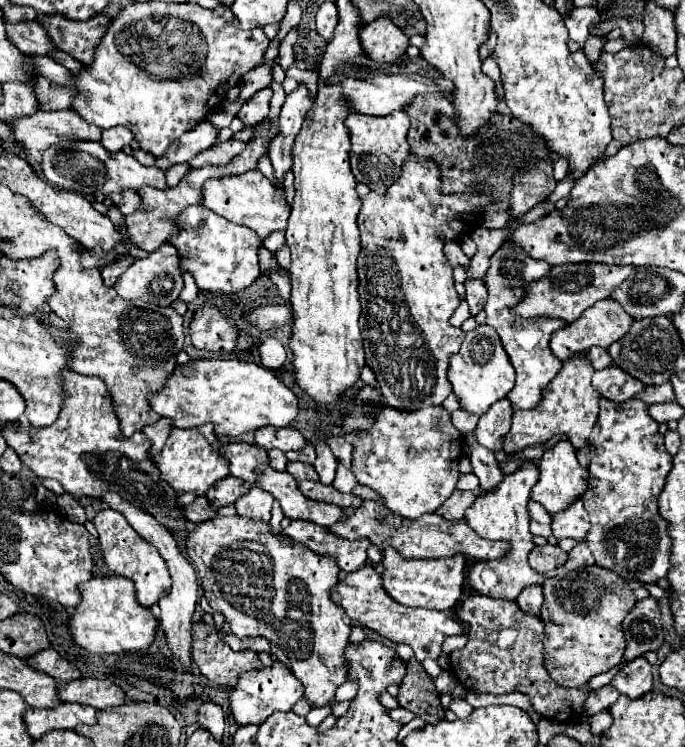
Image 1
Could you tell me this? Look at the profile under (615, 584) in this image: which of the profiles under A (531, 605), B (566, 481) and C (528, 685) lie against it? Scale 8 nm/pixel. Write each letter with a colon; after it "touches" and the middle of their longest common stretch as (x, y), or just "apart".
A: touches (543, 600)
B: apart
C: touches (543, 660)

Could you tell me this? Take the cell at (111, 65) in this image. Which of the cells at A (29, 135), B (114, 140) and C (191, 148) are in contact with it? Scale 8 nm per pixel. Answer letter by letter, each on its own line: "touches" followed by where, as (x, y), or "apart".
A: touches (86, 120)
B: touches (121, 125)
C: touches (178, 137)

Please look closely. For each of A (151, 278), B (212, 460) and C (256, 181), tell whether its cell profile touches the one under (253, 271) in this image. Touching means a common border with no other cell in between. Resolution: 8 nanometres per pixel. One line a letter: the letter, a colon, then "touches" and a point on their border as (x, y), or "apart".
A: touches (178, 255)
B: apart
C: touches (231, 221)

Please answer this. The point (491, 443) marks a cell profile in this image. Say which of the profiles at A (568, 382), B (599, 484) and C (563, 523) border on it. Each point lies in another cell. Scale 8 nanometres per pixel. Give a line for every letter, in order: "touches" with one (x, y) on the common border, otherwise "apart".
A: touches (508, 430)
B: apart
C: apart

